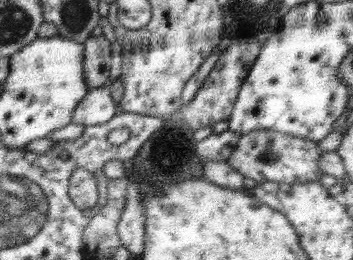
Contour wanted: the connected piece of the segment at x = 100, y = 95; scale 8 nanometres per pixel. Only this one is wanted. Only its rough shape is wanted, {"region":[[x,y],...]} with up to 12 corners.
{"region":[[109,85],[92,88],[73,123],[104,124],[118,113]]}

